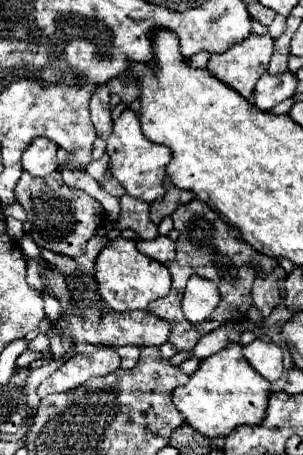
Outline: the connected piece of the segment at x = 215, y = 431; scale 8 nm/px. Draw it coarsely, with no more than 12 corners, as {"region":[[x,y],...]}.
{"region":[[232,342],[172,402],[208,438],[260,424],[270,382]]}

